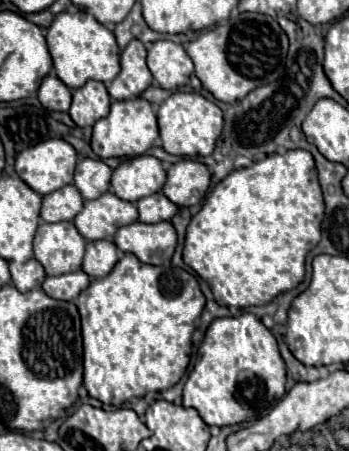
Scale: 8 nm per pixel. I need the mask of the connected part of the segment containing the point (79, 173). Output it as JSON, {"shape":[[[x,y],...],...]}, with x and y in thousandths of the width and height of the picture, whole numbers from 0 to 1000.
{"shape":[[[235,353],[218,370],[212,410],[235,428],[241,441],[275,441],[315,419],[321,375],[298,357]]]}

